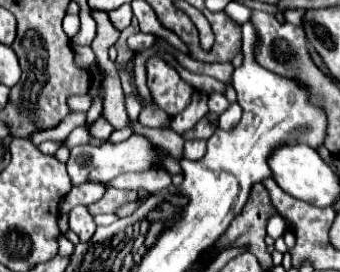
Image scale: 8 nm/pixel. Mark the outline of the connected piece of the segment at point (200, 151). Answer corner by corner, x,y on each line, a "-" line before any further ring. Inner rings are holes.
185,141
183,145
183,159
199,161
205,155
205,141

